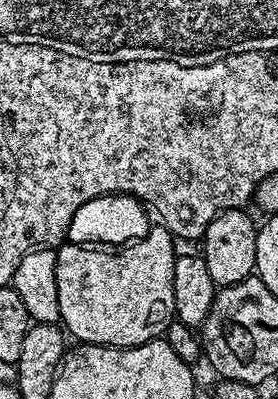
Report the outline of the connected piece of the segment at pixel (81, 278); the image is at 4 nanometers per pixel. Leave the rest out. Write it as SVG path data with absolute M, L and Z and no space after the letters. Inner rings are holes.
M154 226L149 229L149 232L145 237L140 240L135 240L129 246L119 247L117 250L103 250L98 246L83 246L80 244L71 244L69 242L63 243L61 247L57 249L58 257L56 258L56 291L60 298L60 324L63 329L71 337L75 336L75 341L84 343L84 344L102 344L105 348L135 348L136 346L140 346L144 342L148 342L149 340L157 340L159 337L165 333L167 326L170 324L170 321L174 319L174 299L172 298L172 266L174 265L174 257L176 255L176 249L174 249L174 244L176 245L175 237L171 236L170 231L167 228L161 226Z

